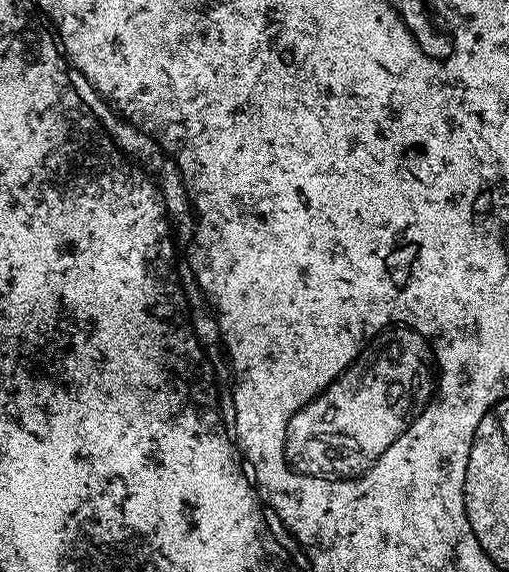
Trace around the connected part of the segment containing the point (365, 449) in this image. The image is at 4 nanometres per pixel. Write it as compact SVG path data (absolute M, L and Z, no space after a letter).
M389 319L389 323L373 327L365 339L357 339L357 351L345 359L345 367L333 371L333 379L321 383L285 419L285 431L281 431L281 463L285 463L285 471L293 479L317 479L317 483L365 483L365 479L377 479L377 463L445 399L441 387L445 387L445 367L441 367L441 355L437 355L437 335L425 335L409 319Z

